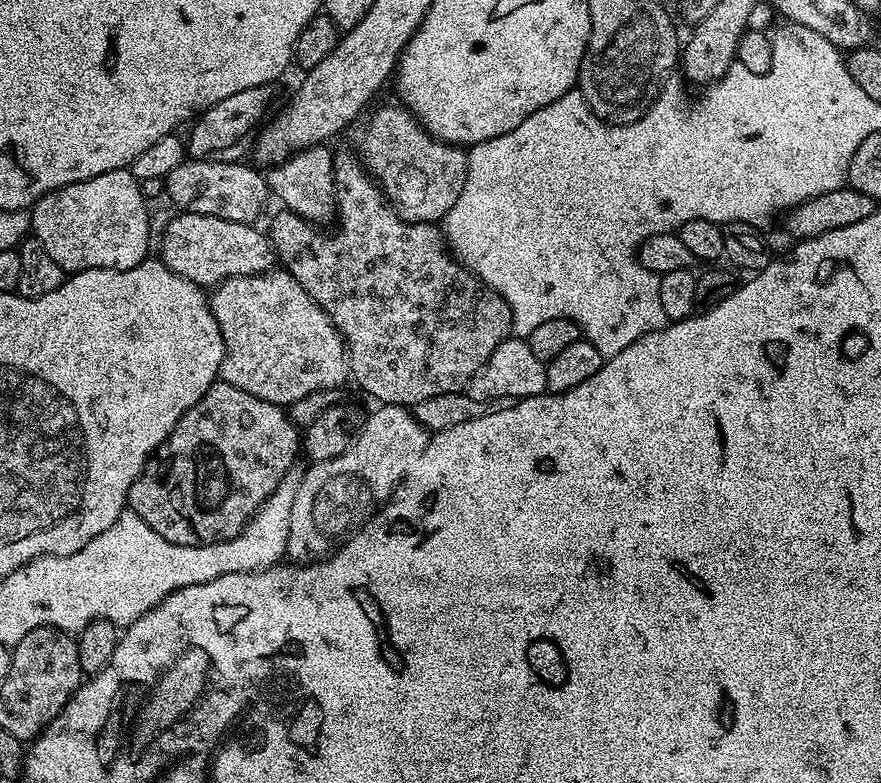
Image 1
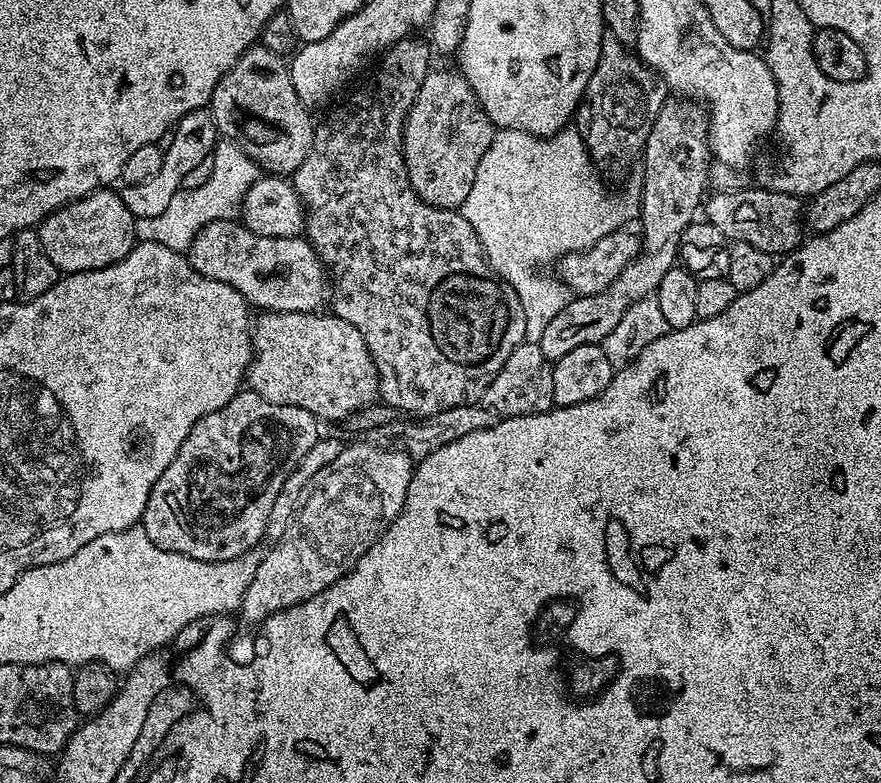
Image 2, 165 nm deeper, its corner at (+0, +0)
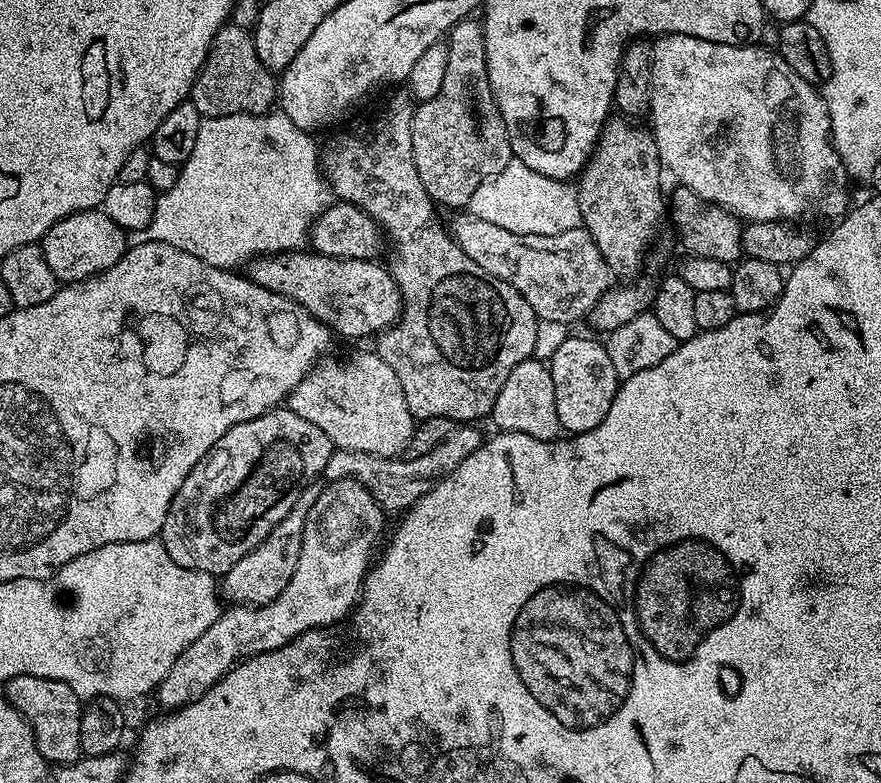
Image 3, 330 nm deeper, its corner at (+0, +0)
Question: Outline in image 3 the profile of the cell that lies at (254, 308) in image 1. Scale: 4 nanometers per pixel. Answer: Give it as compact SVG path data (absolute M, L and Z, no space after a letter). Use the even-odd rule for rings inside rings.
M375 351L356 352L345 364L336 360L321 359L311 372L306 373L302 382L294 386L288 395L286 407L298 418L306 418L306 422L314 422L326 438L330 438L333 449L365 452L371 456L387 456L396 458L412 440L412 424L414 417L410 414L410 406L406 406L406 394L402 394L402 382L398 382L398 374L386 366L386 362Z

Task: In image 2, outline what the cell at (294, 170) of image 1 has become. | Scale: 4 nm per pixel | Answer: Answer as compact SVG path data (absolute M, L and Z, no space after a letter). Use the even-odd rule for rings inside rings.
M263 46L248 48L226 70L226 74L214 86L214 94L210 101L212 121L216 124L216 131L223 139L231 140L240 145L241 150L253 160L268 167L269 173L287 177L298 170L302 162L306 162L306 154L310 154L310 146L314 142L316 124L312 120L313 113L298 98L294 91L294 82L290 78L289 61L283 56L266 50Z

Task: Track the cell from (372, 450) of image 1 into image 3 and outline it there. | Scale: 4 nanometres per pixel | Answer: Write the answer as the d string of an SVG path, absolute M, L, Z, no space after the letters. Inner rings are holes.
M333 480L321 487L320 497L310 506L302 532L302 554L286 590L269 604L225 607L214 626L178 654L170 674L156 689L154 696L160 699L161 709L175 710L191 704L241 660L249 660L259 652L278 650L311 628L339 625L359 601L373 559L372 547L384 528L384 519L384 509L360 480Z

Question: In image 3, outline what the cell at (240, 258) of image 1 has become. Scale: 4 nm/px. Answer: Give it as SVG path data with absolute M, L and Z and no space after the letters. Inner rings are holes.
M297 250L257 256L247 265L246 275L258 286L266 286L266 290L274 290L274 294L282 294L303 306L309 316L327 324L337 337L372 338L399 320L402 307L392 273L382 265L375 260L343 260L311 250Z

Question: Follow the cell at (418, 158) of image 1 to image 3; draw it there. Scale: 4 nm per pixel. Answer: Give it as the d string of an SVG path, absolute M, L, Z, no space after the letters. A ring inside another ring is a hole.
M476 18L459 20L448 31L446 40L449 57L442 88L436 97L423 101L412 113L412 150L418 178L422 178L422 186L426 186L433 201L437 205L445 204L448 208L456 208L452 210L460 210L468 205L474 190L478 190L482 182L486 182L492 176L502 174L502 170L506 170L506 166L514 157L506 122L498 110L490 86L483 23Z

